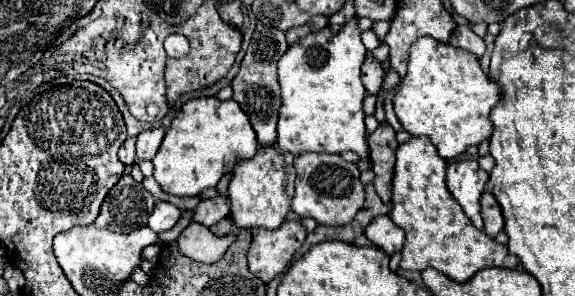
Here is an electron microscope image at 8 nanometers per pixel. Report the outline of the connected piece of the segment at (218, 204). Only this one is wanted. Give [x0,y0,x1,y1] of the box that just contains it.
[192,197,230,227]

